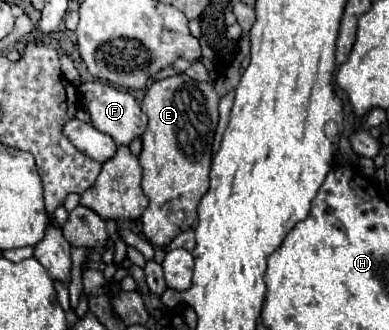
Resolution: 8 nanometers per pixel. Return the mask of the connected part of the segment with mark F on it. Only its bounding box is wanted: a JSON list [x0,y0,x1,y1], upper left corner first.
[78,81,146,145]

